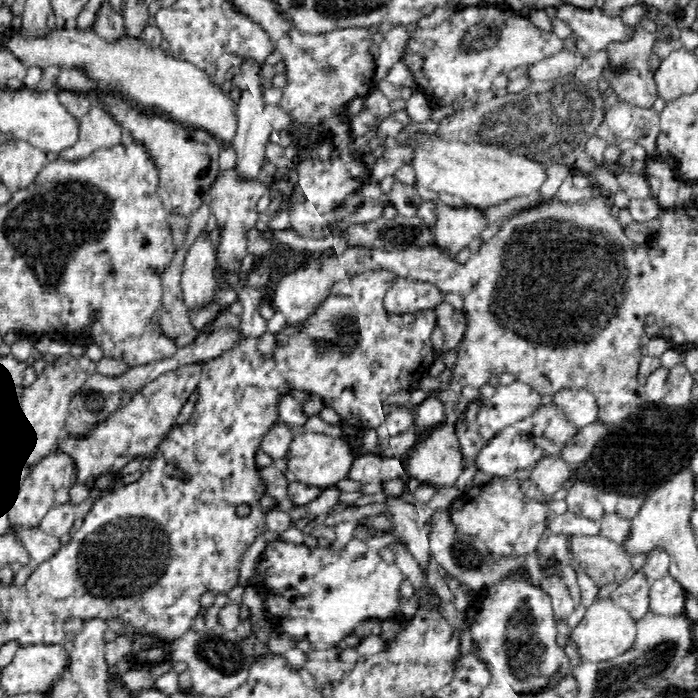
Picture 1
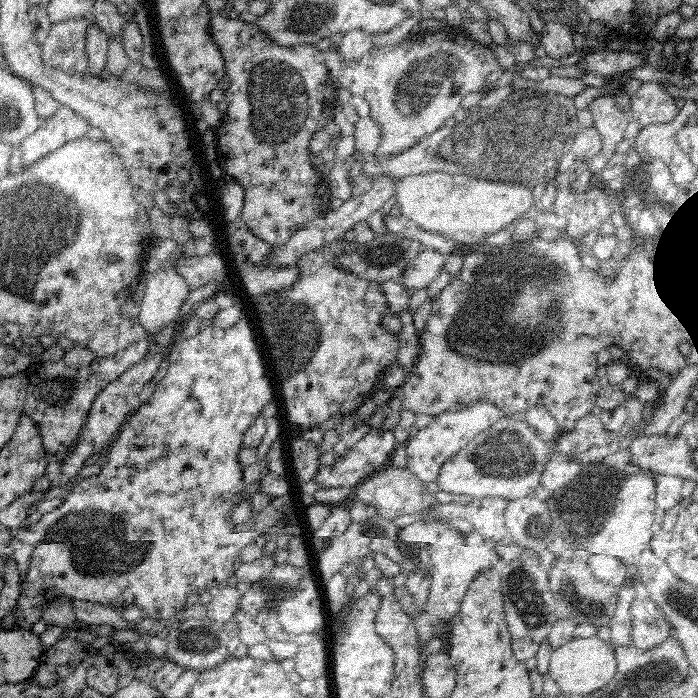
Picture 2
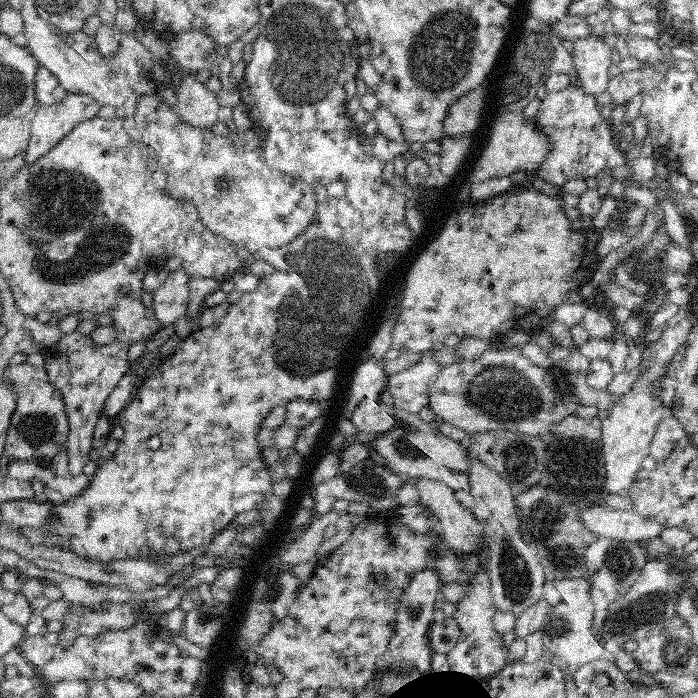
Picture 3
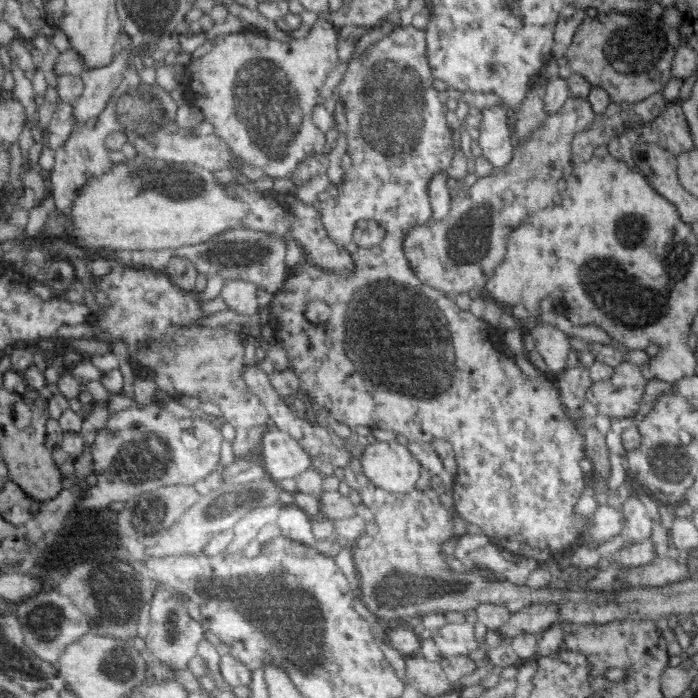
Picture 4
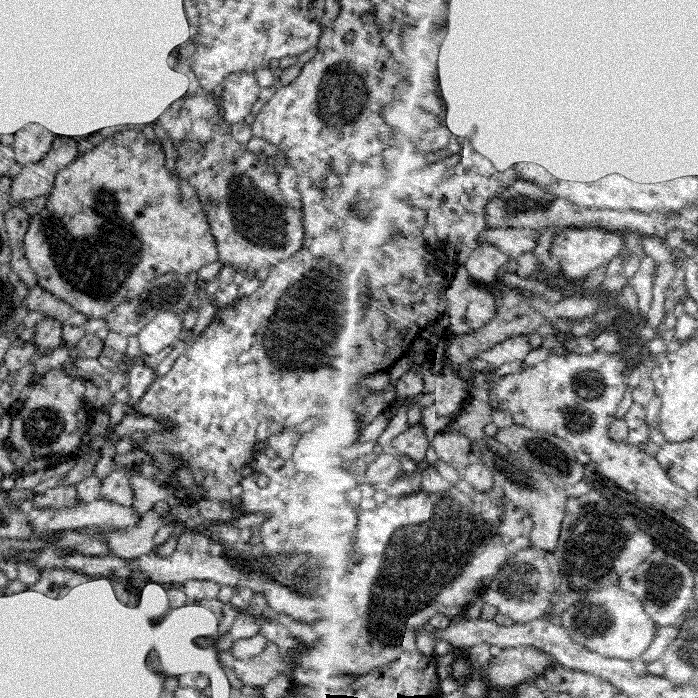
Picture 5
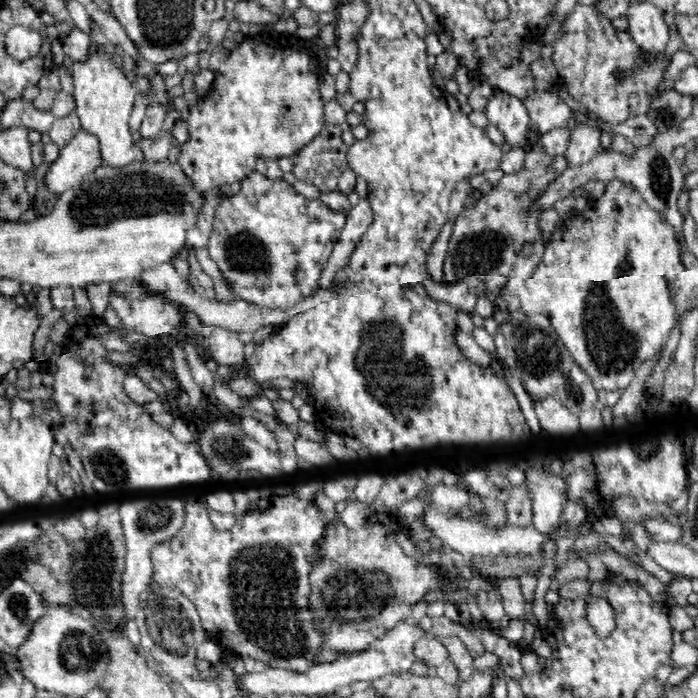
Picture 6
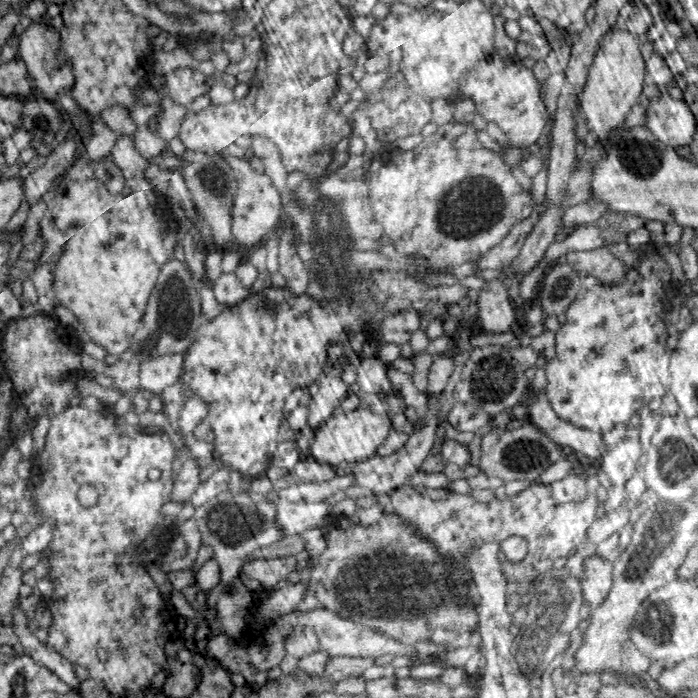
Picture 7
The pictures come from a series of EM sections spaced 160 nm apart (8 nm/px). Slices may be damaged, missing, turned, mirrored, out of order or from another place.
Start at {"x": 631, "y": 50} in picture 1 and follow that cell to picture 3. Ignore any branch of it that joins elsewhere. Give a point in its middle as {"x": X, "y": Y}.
{"x": 591, "y": 55}

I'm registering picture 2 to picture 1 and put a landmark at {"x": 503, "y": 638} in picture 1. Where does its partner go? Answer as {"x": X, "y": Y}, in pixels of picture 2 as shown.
{"x": 469, "y": 663}

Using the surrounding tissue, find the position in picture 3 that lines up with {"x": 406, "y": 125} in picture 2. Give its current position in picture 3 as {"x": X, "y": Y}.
{"x": 435, "y": 77}

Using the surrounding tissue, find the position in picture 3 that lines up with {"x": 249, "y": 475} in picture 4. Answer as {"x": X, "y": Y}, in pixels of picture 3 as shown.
{"x": 404, "y": 410}

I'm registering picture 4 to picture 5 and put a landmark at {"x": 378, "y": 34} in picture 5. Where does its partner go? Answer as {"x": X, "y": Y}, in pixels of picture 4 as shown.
{"x": 360, "y": 50}

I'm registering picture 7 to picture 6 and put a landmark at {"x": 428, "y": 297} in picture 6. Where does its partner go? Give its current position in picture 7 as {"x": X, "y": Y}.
{"x": 280, "y": 251}

